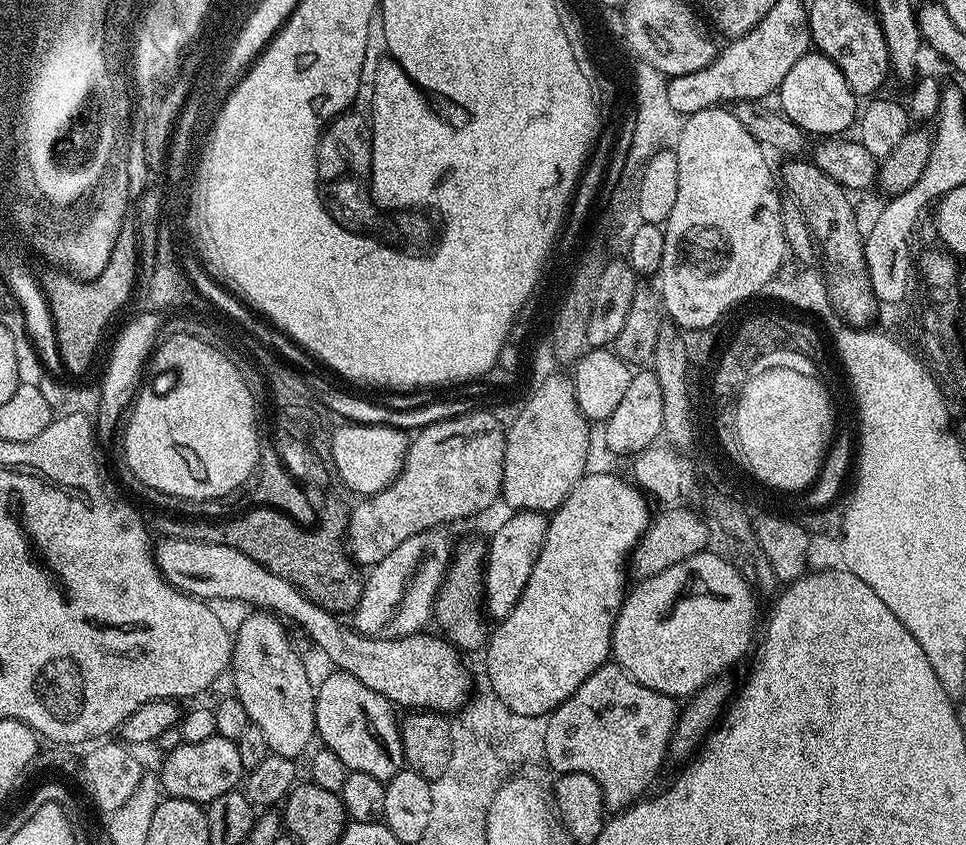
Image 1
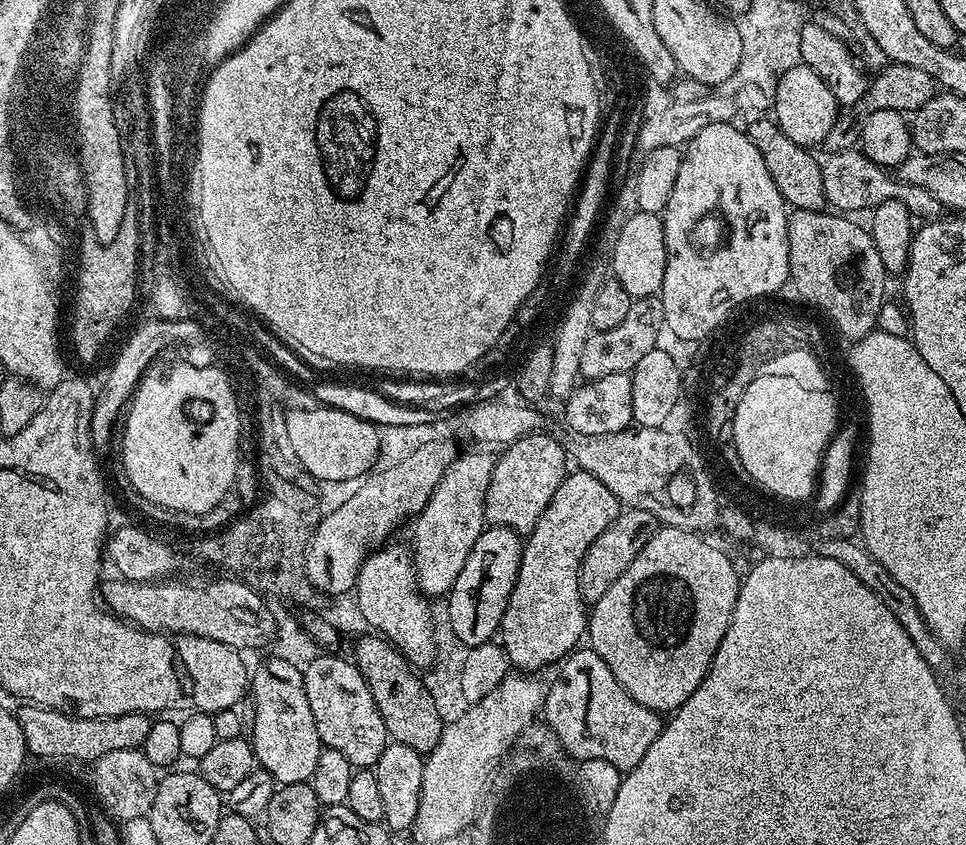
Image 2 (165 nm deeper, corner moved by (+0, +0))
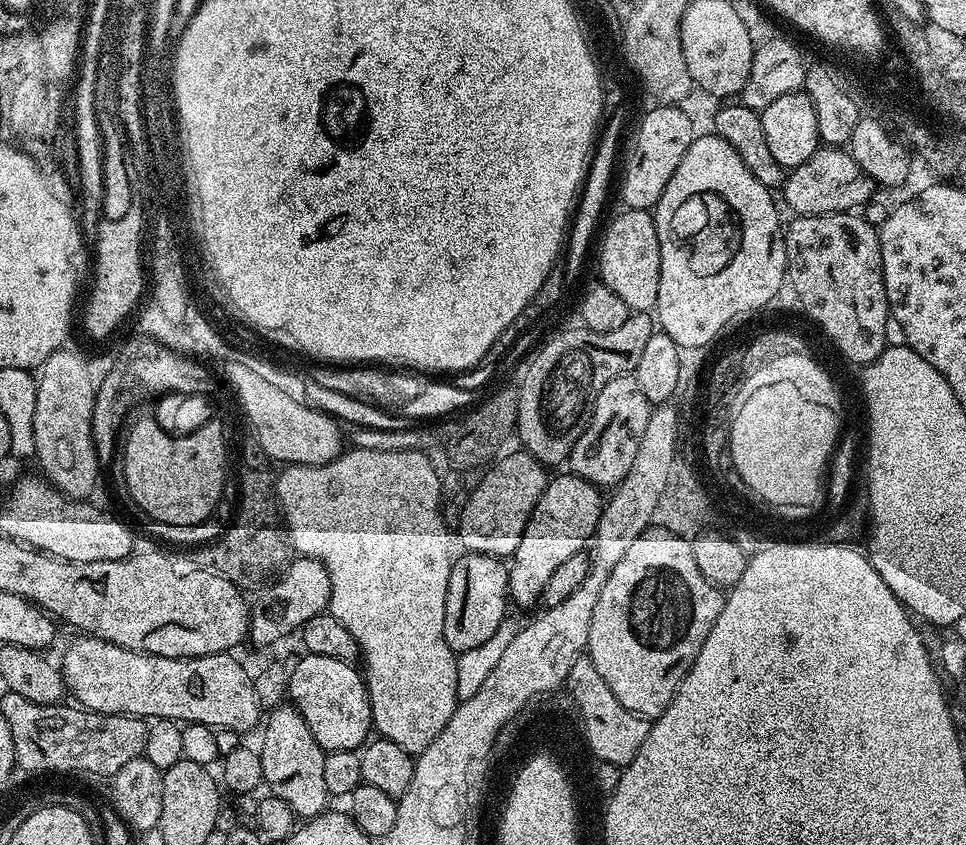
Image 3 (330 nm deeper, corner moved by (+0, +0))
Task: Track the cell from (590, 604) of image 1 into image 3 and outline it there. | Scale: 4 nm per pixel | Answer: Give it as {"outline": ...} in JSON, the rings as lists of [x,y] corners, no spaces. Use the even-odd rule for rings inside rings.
{"outline":[[[575,474],[555,476],[549,479],[542,498],[534,506],[524,535],[520,537],[516,551],[508,564],[508,594],[513,605],[528,608],[539,601],[550,574],[566,562],[575,552],[581,551],[596,532],[602,511],[601,489]]]}

